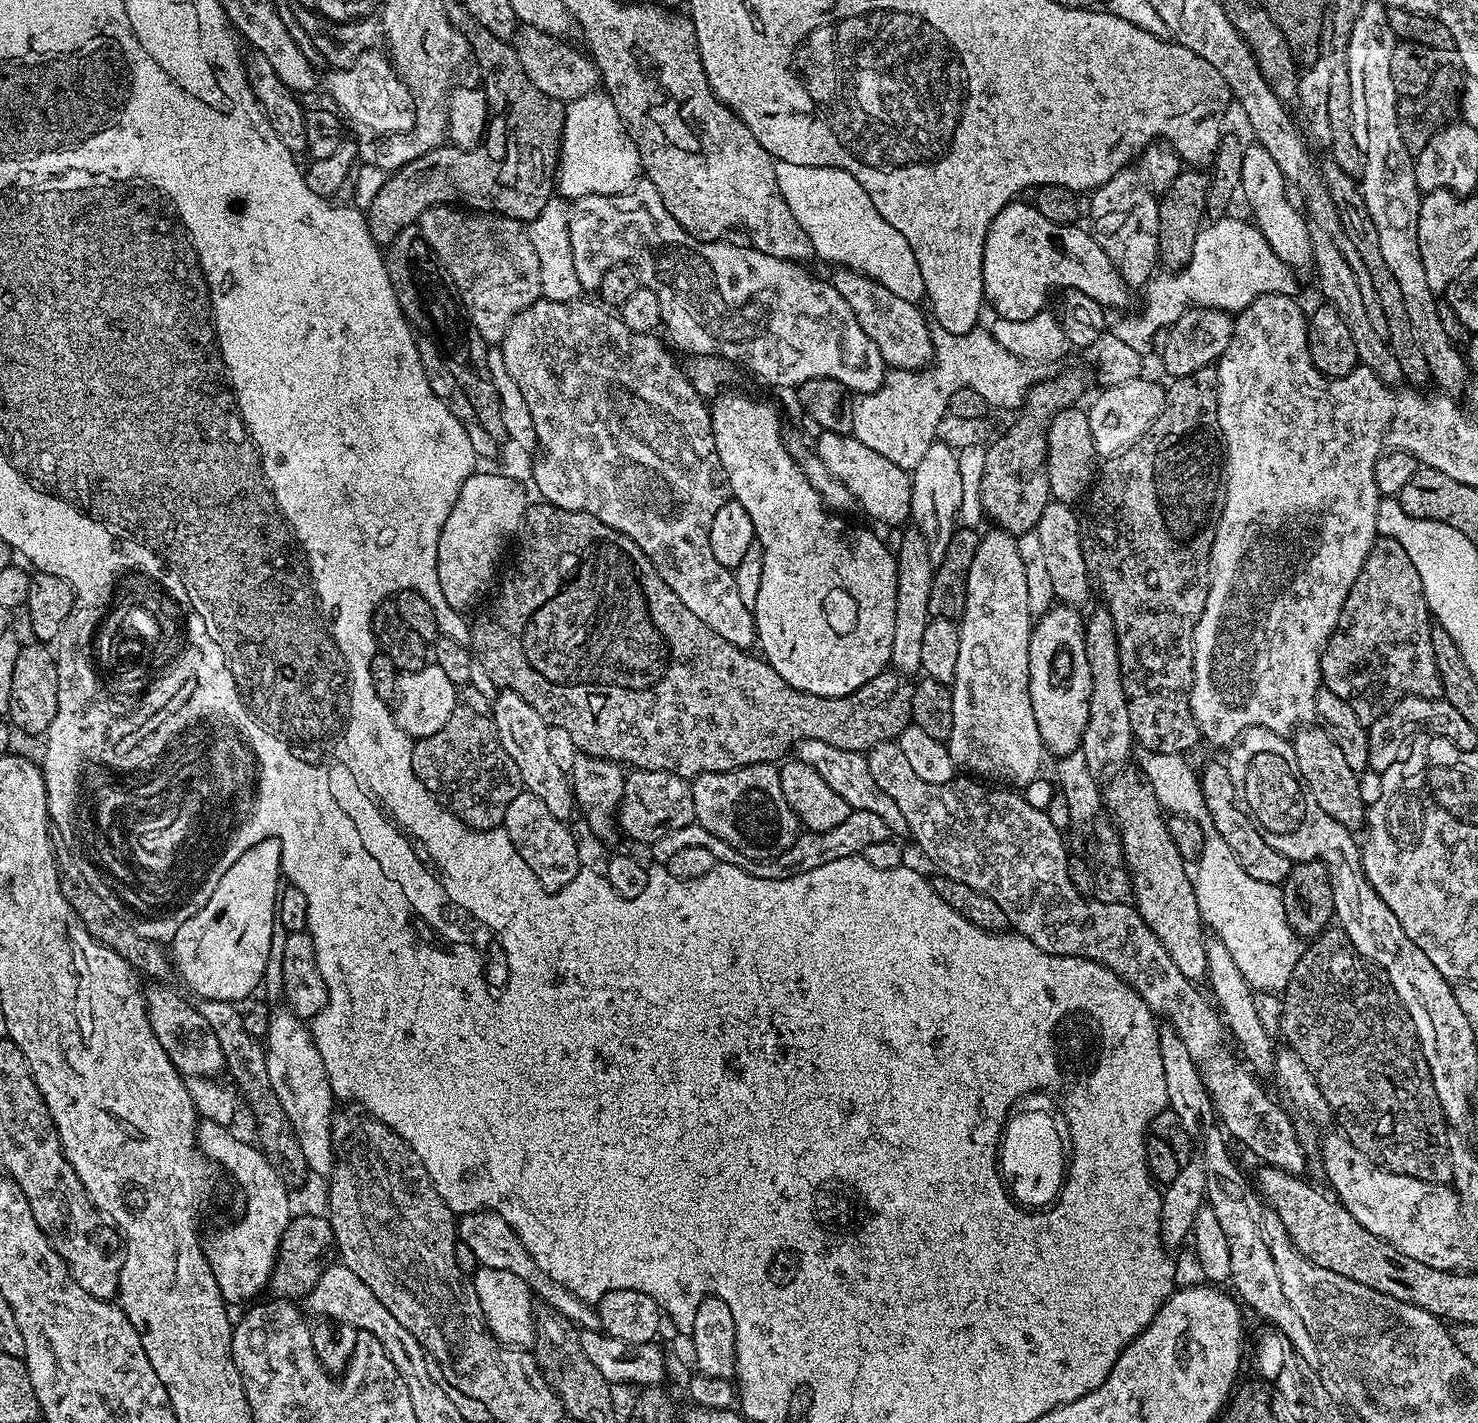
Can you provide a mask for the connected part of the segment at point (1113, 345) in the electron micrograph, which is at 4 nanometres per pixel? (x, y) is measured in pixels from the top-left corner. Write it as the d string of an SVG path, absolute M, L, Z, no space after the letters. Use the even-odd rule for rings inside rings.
M1233 218L1214 220L1205 223L1200 233L1194 238L1194 254L1190 254L1190 262L1179 272L1161 271L1153 275L1143 289L1144 313L1141 316L1124 316L1116 325L1111 325L1110 332L1100 335L1096 342L1085 349L1084 356L1096 366L1101 385L1120 385L1122 382L1137 380L1141 377L1142 356L1152 340L1152 335L1161 328L1167 330L1185 308L1217 308L1229 314L1238 314L1251 300L1262 294L1280 292L1283 296L1292 296L1296 288L1297 273L1289 268L1274 254L1274 250L1266 242L1260 229L1255 226L1240 228Z

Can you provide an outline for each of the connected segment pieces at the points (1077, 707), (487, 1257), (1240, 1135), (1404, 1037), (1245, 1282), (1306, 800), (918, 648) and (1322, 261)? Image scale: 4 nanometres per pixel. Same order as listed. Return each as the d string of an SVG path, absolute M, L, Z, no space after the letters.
M1053 606L1035 621L1030 638L1030 706L1034 706L1034 722L1038 722L1038 734L1042 734L1042 742L1053 757L1070 755L1079 749L1082 734L1086 730L1086 722L1090 718L1090 662L1086 658L1086 642L1084 641L1085 617L1079 616L1072 606Z
M481 1210L479 1212L466 1212L458 1220L458 1240L470 1246L471 1252L475 1255L479 1267L493 1268L494 1270L506 1270L527 1284L533 1293L540 1295L539 1299L548 1304L554 1310L575 1322L581 1329L596 1330L600 1328L599 1311L591 1303L578 1299L569 1288L554 1282L534 1262L534 1258L524 1249L524 1243L516 1237L514 1230L496 1212Z
M883 740L866 755L870 774L874 774L874 782L878 782L883 792L890 794L894 806L902 810L902 818L906 818L911 839L916 839L917 846L940 867L937 869L943 875L950 880L966 882L966 886L974 886L974 890L982 890L982 894L994 898L994 902L998 902L998 906L1006 910L1009 925L1049 956L1081 956L1106 966L1114 975L1122 978L1125 984L1129 984L1139 994L1142 1002L1146 1002L1153 1016L1165 1016L1168 1019L1165 1021L1170 1022L1178 1038L1182 1038L1186 1050L1190 1052L1190 1058L1196 1063L1196 1069L1204 1080L1215 1115L1220 1115L1225 1130L1238 1143L1245 1144L1258 1159L1264 1160L1260 1162L1267 1167L1281 1168L1295 1174L1305 1171L1304 1148L1296 1137L1293 1117L1287 1111L1284 1113L1268 1097L1267 1090L1256 1081L1259 1079L1238 1059L1225 1023L1213 1001L1208 1001L1196 989L1199 987L1178 971L1170 954L1166 954L1166 946L1158 942L1150 926L1146 926L1146 922L1131 903L1107 904L1099 898L1080 896L1078 890L1074 890L1074 882L1070 882L1068 873L1070 849L1064 845L1055 822L1048 817L1049 813L1045 809L1030 806L1030 802L1026 802L1023 795L1011 787L979 784L976 781L979 779L976 778L954 778L941 784L922 782L922 778L914 774L906 754L902 754L900 745L895 740Z
M1343 927L1325 928L1305 947L1302 958L1298 958L1298 966L1294 966L1294 974L1290 974L1282 999L1284 1013L1280 1016L1280 1032L1284 1035L1283 1043L1306 1062L1326 1098L1329 1113L1340 1123L1339 1131L1387 1172L1431 1184L1451 1185L1450 1125L1435 1094L1430 1066L1423 1057L1410 1014L1384 972L1364 959Z
M1212 1140L1205 1146L1204 1152L1203 1161L1208 1168L1206 1204L1207 1207L1212 1208L1222 1231L1226 1234L1230 1252L1228 1276L1229 1279L1232 1279L1239 1294L1237 1297L1246 1306L1248 1304L1250 1306L1248 1308L1253 1313L1283 1332L1304 1362L1308 1362L1312 1367L1319 1367L1320 1359L1318 1358L1317 1344L1311 1337L1310 1330L1303 1325L1302 1318L1290 1306L1286 1294L1282 1291L1278 1268L1273 1255L1270 1254L1269 1246L1266 1245L1263 1228L1264 1206L1257 1191L1250 1183L1249 1177L1247 1180L1240 1173L1240 1168L1232 1161L1232 1156L1228 1153L1226 1145Z
M1251 728L1249 732L1241 734L1240 739L1231 745L1227 752L1226 763L1230 778L1234 782L1234 790L1240 795L1248 815L1256 821L1256 827L1263 832L1266 842L1270 842L1270 846L1274 846L1278 854L1294 862L1319 860L1321 864L1327 864L1332 870L1336 870L1340 860L1359 861L1361 845L1355 840L1354 832L1347 829L1342 822L1334 821L1321 806L1318 806L1302 778L1293 741L1288 736L1280 736L1265 728Z
M909 530L908 533L904 536L904 541L900 544L900 552L895 553L896 557L896 609L894 610L894 646L892 647L892 663L891 667L895 669L895 671L901 674L913 674L912 672L919 673L922 669L922 637L925 634L926 626L929 622L929 614L928 614L928 603L930 602L930 586L932 585L932 573L934 571L933 561L928 558L928 547L926 546L924 539L922 538L922 534L915 530Z
M1323 230L1312 232L1312 254L1314 257L1314 269L1316 268L1316 280L1324 291L1323 299L1332 305L1338 314L1342 314L1342 322L1350 326L1350 338L1360 355L1359 363L1370 369L1383 384L1396 386L1404 380L1402 366L1390 350L1387 339L1379 336L1366 314L1366 305L1362 302L1362 290L1358 290L1358 278L1354 270L1346 262L1346 258L1340 253L1340 244Z

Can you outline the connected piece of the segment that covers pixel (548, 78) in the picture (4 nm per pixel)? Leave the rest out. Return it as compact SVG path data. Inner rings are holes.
M527 26L521 27L514 37L516 57L522 70L526 70L526 78L530 78L530 82L534 82L542 94L561 102L571 102L601 87L600 71L581 49L580 53L564 43L568 42L561 42L557 37Z

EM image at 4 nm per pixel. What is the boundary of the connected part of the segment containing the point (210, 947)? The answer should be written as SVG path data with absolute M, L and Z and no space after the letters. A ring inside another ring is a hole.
M273 836L250 846L214 886L210 902L170 939L170 959L188 988L202 1000L241 1002L260 984L268 959L273 959L272 935L278 932L276 905L282 891L282 846Z

